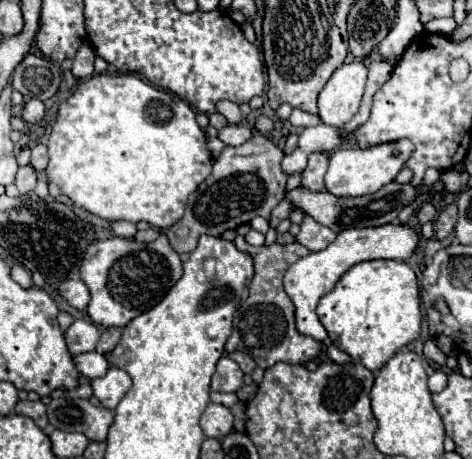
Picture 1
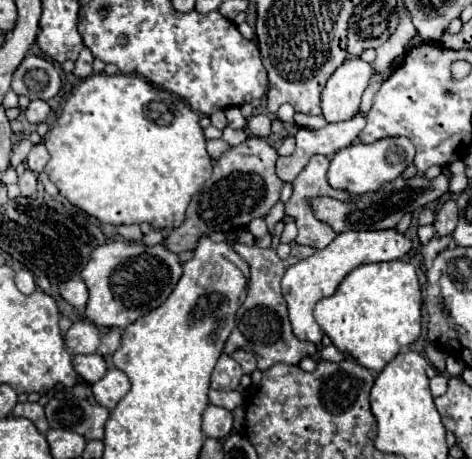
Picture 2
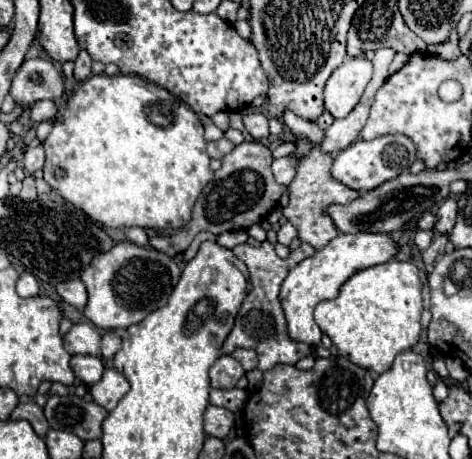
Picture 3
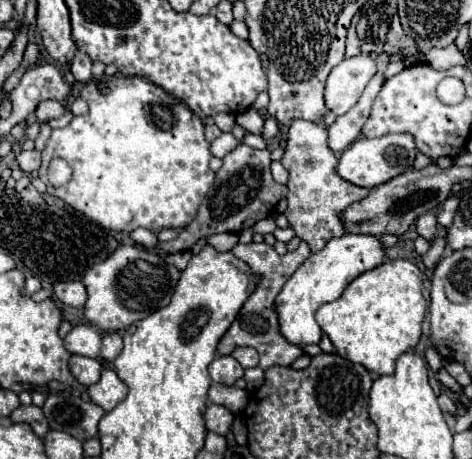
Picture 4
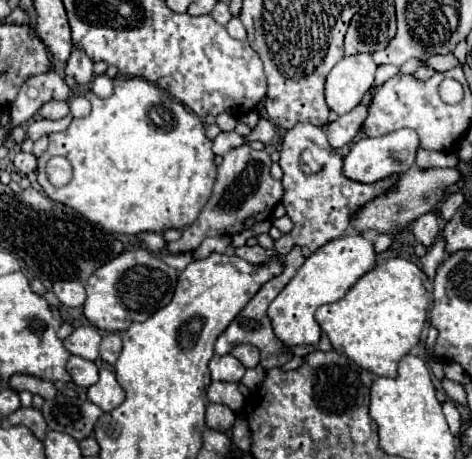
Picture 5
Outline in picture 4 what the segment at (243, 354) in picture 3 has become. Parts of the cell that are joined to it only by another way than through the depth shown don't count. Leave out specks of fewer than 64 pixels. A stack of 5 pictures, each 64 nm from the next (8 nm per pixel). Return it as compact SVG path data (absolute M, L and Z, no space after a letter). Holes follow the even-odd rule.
M236 348L232 356L244 366L244 368L254 368L258 366L258 352L254 348Z

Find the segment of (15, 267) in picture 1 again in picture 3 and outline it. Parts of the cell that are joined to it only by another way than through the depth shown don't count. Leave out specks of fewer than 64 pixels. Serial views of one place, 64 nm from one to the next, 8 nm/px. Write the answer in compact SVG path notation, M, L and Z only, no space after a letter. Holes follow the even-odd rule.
M20 274L18 282L16 282L16 290L18 290L20 296L28 298L28 296L36 296L40 286L38 286L38 280L32 274Z

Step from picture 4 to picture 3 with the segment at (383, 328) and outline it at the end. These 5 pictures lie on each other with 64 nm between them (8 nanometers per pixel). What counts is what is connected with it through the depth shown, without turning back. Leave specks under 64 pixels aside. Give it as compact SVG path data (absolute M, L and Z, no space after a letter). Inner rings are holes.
M390 260L352 274L340 294L324 300L314 310L314 320L324 334L330 336L340 356L376 374L386 372L398 352L412 348L420 338L422 284L418 268L412 262Z

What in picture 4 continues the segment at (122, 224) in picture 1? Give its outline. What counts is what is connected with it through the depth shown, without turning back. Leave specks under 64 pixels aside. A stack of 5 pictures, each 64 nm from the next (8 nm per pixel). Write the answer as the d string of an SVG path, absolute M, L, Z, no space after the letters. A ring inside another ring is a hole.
M136 228L136 230L132 230L130 232L130 238L136 242L136 244L140 244L140 246L144 246L144 248L156 248L156 236L150 232L150 230L146 230L146 228Z

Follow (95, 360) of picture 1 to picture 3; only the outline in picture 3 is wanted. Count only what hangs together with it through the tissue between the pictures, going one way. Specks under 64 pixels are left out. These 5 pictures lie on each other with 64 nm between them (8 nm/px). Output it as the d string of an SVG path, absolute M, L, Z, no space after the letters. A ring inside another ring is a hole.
M72 356L70 366L84 384L94 384L104 374L104 362L100 356Z

